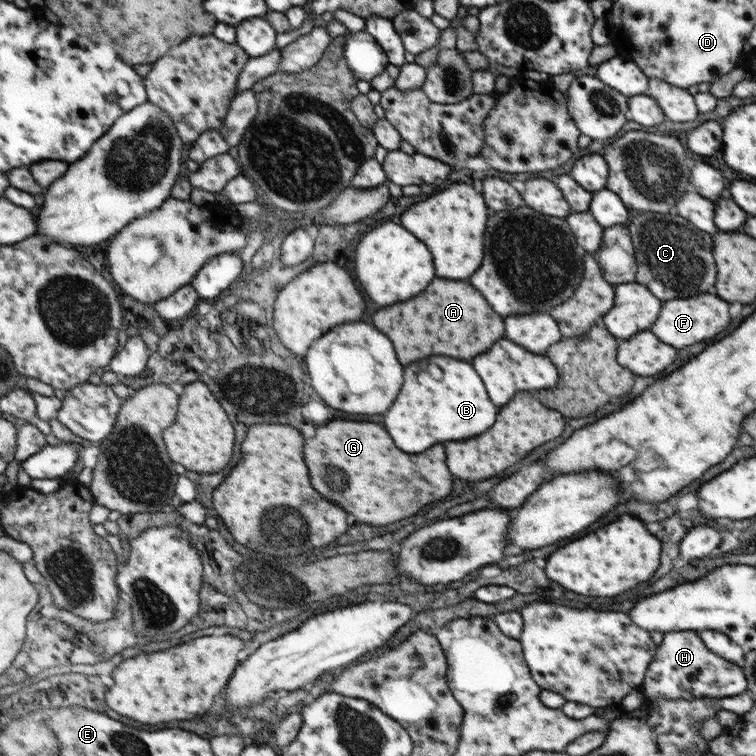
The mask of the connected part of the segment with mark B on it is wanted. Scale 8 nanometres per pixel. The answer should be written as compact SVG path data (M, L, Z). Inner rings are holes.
M430 356L426 362L418 360L418 362L404 368L404 386L402 386L396 402L392 404L392 408L386 412L384 426L390 432L390 436L394 438L396 446L402 452L412 454L412 452L424 452L430 446L444 442L444 440L464 440L470 436L478 436L494 424L496 412L498 412L498 408L490 402L480 376L476 374L476 370L470 364L466 364L462 360L448 358L448 356ZM434 366L438 366L442 376L440 374L432 376Z

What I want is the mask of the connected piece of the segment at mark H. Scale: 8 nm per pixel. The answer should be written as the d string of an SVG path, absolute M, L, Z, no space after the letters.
M674 631L663 633L663 641L657 645L654 658L648 665L641 690L646 697L667 700L704 697L723 699L746 693L748 681L743 667L712 652L698 632Z

